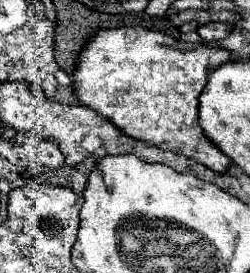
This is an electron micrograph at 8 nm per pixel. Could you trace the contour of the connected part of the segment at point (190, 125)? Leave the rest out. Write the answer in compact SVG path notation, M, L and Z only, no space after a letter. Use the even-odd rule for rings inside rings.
M120 26L98 30L98 34L94 34L94 38L84 44L82 54L78 56L78 66L72 74L72 92L80 104L108 118L114 126L118 126L118 130L122 130L122 134L134 140L150 142L160 150L170 150L176 154L180 152L182 156L192 158L214 172L226 172L230 160L220 150L216 150L212 142L206 142L208 138L202 134L202 128L198 124L198 96L206 84L208 74L220 64L228 62L230 52L204 42L196 44L190 50L180 50L170 46L168 42L168 36L148 30L144 26Z

